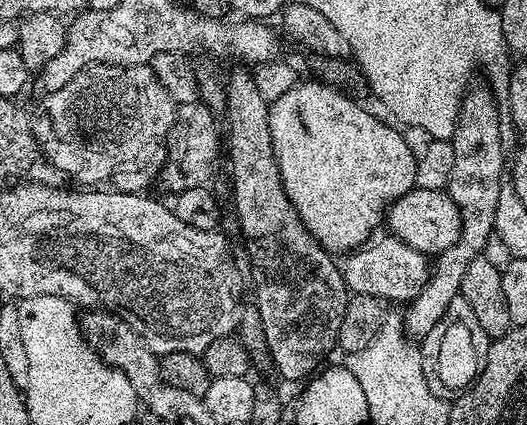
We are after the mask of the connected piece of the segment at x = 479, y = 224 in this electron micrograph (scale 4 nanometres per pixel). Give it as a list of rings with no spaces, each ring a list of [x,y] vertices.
[[[485,87],[476,88],[467,91],[463,96],[458,111],[458,124],[452,130],[456,163],[452,166],[448,191],[452,202],[456,202],[462,215],[460,238],[448,250],[438,253],[430,270],[429,282],[424,286],[424,290],[420,290],[415,300],[409,301],[407,308],[410,309],[404,312],[404,328],[411,337],[418,336],[414,338],[424,338],[430,333],[432,326],[436,326],[436,322],[444,318],[448,302],[452,302],[452,298],[461,293],[464,270],[468,270],[468,262],[483,255],[487,251],[486,243],[494,236],[494,215],[498,209],[500,190],[504,187],[504,169],[508,164],[508,156],[502,153],[499,101],[493,91]]]

